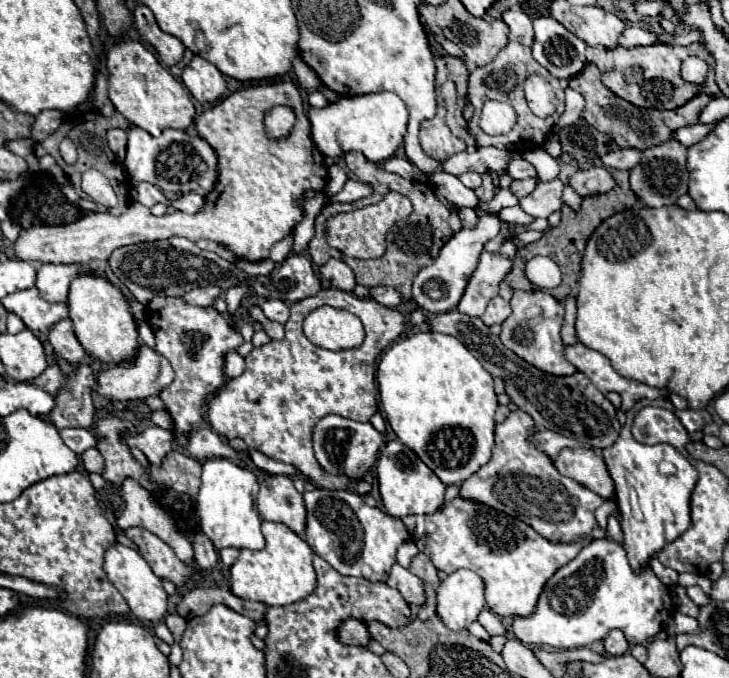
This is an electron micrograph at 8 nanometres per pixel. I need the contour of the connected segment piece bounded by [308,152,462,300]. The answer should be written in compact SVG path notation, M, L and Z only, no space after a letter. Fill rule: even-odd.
M348 152L344 156L344 160L346 160L348 170L352 170L356 174L356 178L360 178L362 182L370 182L376 188L376 192L372 196L356 200L352 204L330 204L330 206L326 206L315 218L315 235L308 244L308 252L312 254L312 260L318 267L331 257L340 258L354 270L358 284L368 286L368 288L372 288L372 286L392 286L392 288L400 290L404 300L408 300L410 298L410 288L412 288L412 282L414 282L414 276L418 274L418 270L428 266L438 256L438 252L448 242L448 238L452 238L452 234L462 230L462 222L458 218L458 208L452 206L452 202L442 200L438 190L432 188L432 182L414 182L414 180L406 180L406 178L402 178L398 174L384 172L378 164L368 162L360 152ZM392 190L408 196L412 200L412 204L414 204L414 212L406 220L398 222L390 230L390 234L388 234L388 250L386 250L386 254L382 258L378 258L378 260L352 260L352 258L342 256L340 251L329 246L325 237L326 216L336 216L336 214L352 212L352 210L360 210L364 206L376 204L376 202L380 202L380 198L384 194L388 194Z

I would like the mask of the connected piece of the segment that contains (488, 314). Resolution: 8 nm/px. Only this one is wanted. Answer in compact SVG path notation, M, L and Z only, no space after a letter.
M496 296L496 298L490 300L486 312L484 312L480 318L482 318L482 322L484 322L486 326L492 326L492 324L502 324L510 314L512 314L510 304L508 304L506 300L502 300L500 296Z

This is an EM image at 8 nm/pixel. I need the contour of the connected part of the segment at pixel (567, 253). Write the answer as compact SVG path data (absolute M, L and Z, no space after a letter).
M584 198L584 200L582 200L582 208L580 208L578 214L572 212L568 206L564 206L564 208L562 208L562 220L560 220L560 224L558 224L556 228L548 228L548 230L542 234L542 238L540 238L538 242L532 242L532 244L528 244L526 248L518 250L518 254L516 254L516 258L514 258L514 266L512 266L512 270L506 274L504 282L506 282L508 286L512 286L512 288L532 290L534 284L532 284L532 282L526 278L526 274L524 274L526 262L528 262L530 258L534 258L534 256L550 256L550 260L554 260L554 262L558 264L560 272L562 272L562 284L560 284L558 288L552 288L550 294L562 302L566 296L570 296L570 294L576 292L578 278L580 278L580 262L582 262L582 256L584 256L584 250L586 250L586 240L588 240L590 234L596 230L596 228L590 228L590 226L600 226L600 222L602 222L602 218L600 218L600 214L598 214L596 200L594 200L594 198Z

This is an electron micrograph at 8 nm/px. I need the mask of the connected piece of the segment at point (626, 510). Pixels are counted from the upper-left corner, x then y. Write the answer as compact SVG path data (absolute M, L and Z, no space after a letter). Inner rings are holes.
M666 398L644 400L626 412L626 424L622 426L620 438L610 448L602 450L606 468L616 484L616 504L618 504L618 512L620 512L622 532L624 532L622 546L624 546L634 570L640 570L644 564L648 564L652 554L658 554L668 542L676 540L690 526L690 494L698 480L696 468L672 444L648 446L648 444L640 444L634 440L630 426L632 426L632 418L636 416L636 410L642 406L660 406L660 408L674 410L674 414L682 420L682 424L688 432L698 432L706 424L712 422L712 416L708 410L702 410L702 414L692 408L678 410ZM660 462L674 464L676 474L672 474L672 476L660 474L660 470L658 470Z

